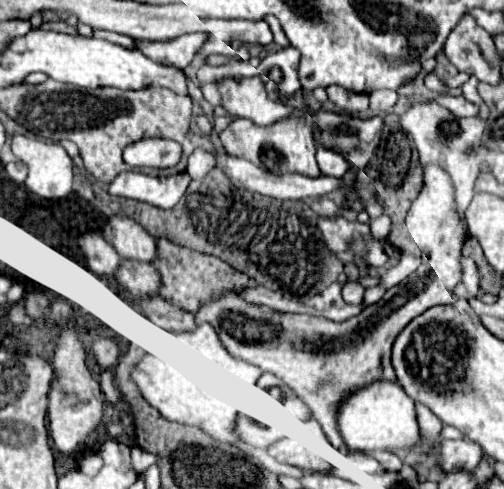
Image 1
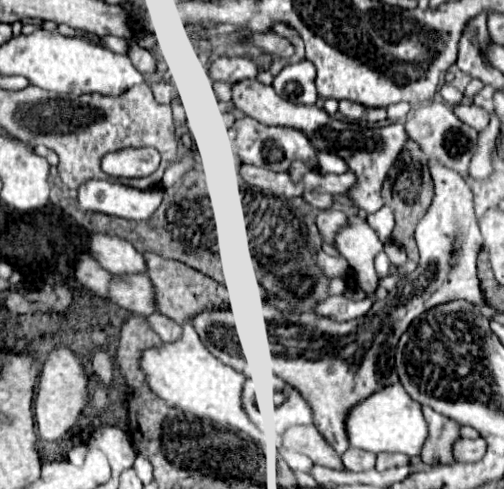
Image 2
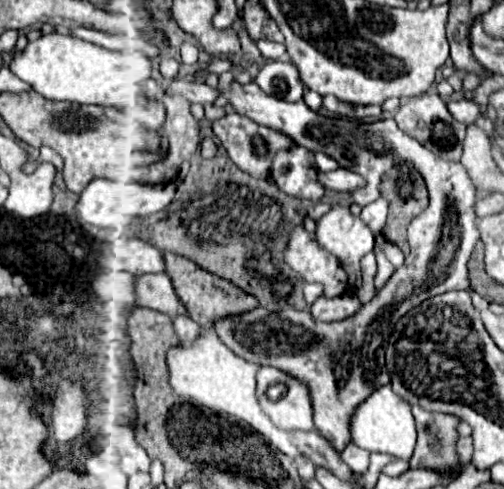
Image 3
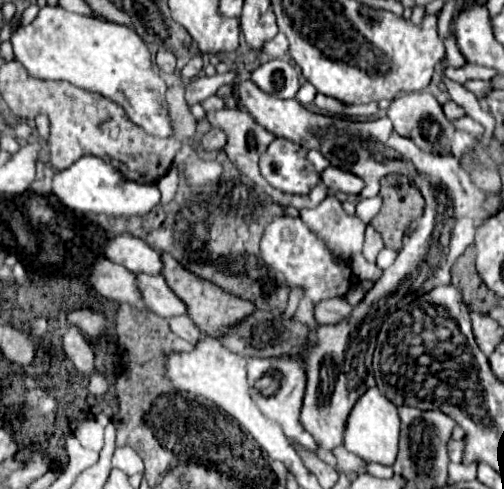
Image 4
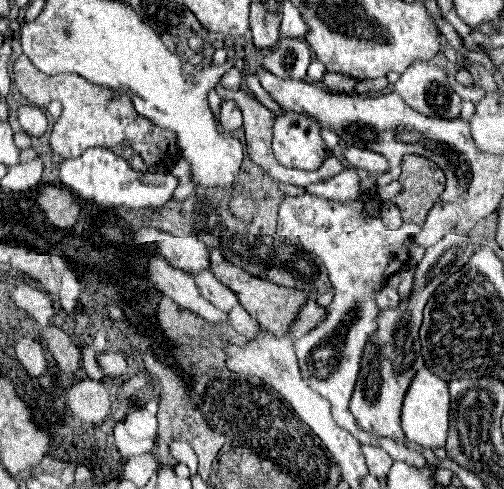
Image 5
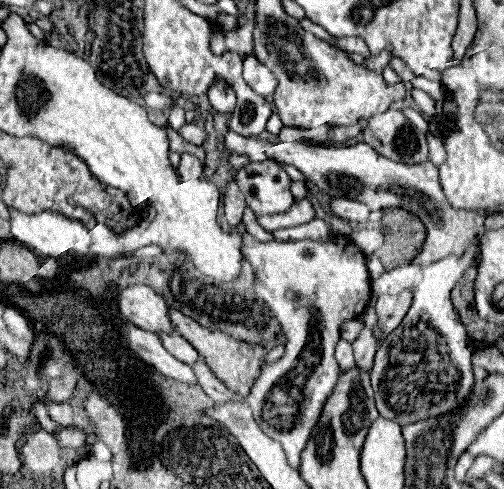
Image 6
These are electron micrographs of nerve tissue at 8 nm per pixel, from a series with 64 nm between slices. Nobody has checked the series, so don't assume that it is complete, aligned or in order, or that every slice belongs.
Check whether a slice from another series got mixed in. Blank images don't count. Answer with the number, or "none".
none

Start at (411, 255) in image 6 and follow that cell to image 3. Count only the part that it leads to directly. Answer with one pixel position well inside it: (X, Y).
(405, 189)

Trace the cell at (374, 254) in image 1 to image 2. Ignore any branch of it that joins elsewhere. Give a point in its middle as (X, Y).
(382, 264)

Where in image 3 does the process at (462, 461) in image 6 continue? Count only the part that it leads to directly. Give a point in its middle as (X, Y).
(465, 447)

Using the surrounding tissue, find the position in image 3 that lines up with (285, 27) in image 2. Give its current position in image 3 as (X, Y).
(265, 25)

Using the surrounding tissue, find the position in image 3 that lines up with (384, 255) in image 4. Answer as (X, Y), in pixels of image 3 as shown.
(395, 256)

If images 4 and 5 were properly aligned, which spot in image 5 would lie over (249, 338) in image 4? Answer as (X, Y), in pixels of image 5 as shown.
(293, 320)

